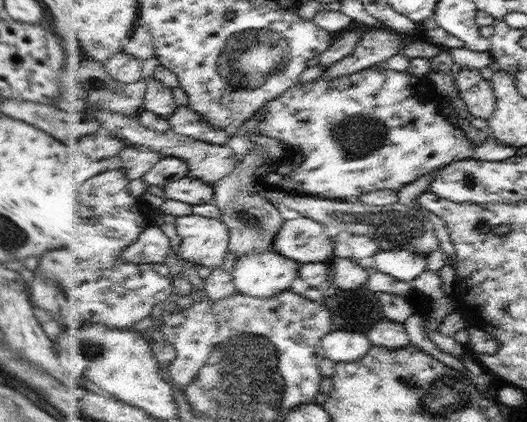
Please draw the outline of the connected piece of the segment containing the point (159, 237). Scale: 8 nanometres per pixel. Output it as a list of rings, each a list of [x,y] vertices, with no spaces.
[[[151,225],[143,233],[139,242],[131,249],[125,250],[127,261],[139,262],[140,265],[154,263],[164,264],[171,254],[171,237],[161,229],[161,226]]]

